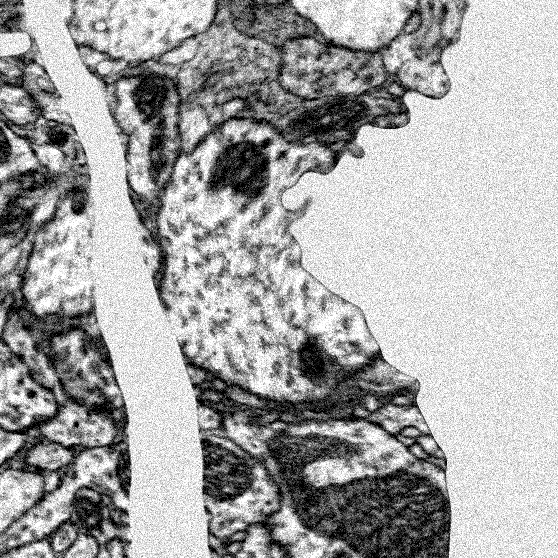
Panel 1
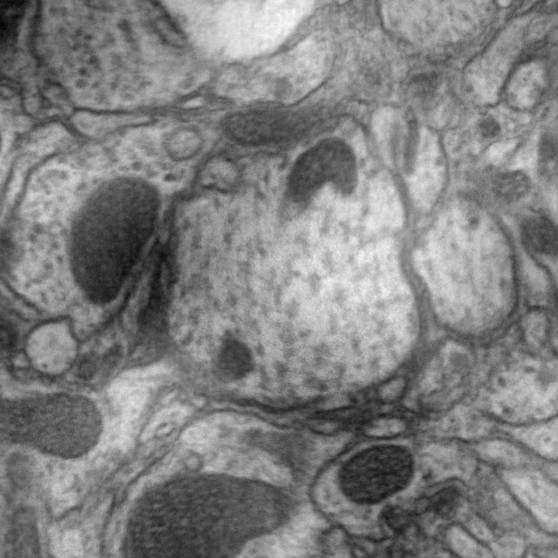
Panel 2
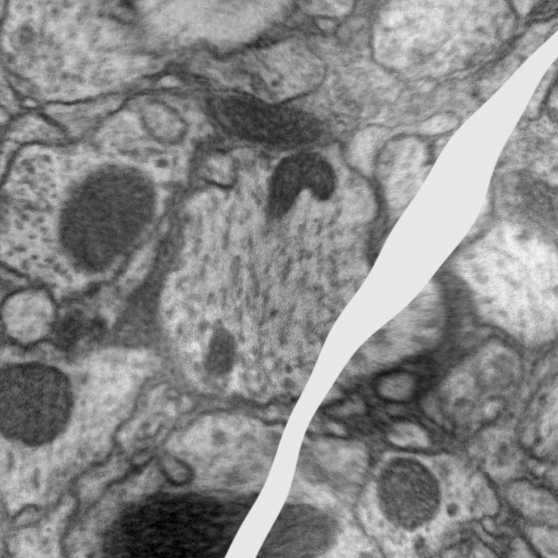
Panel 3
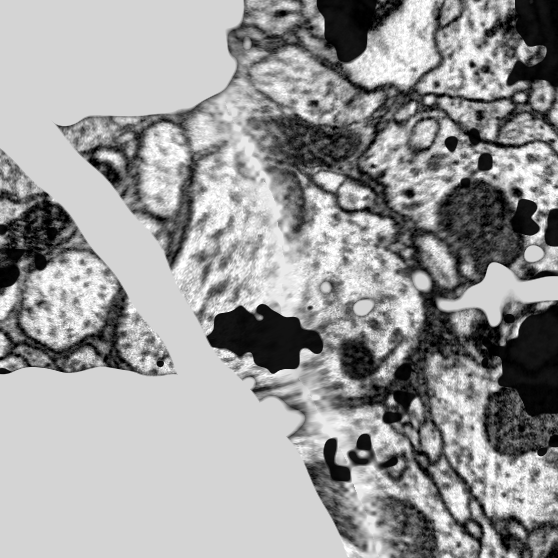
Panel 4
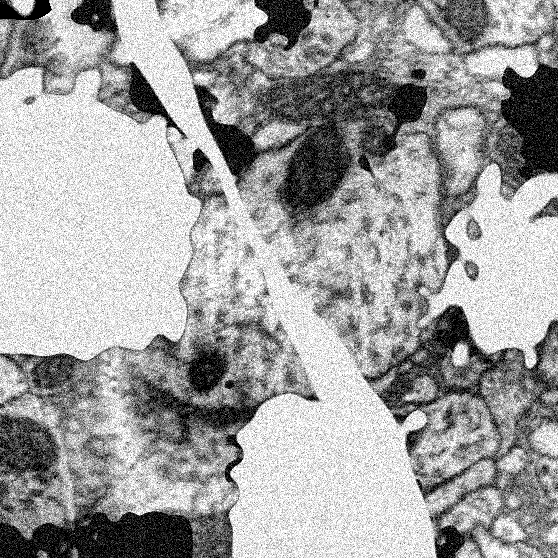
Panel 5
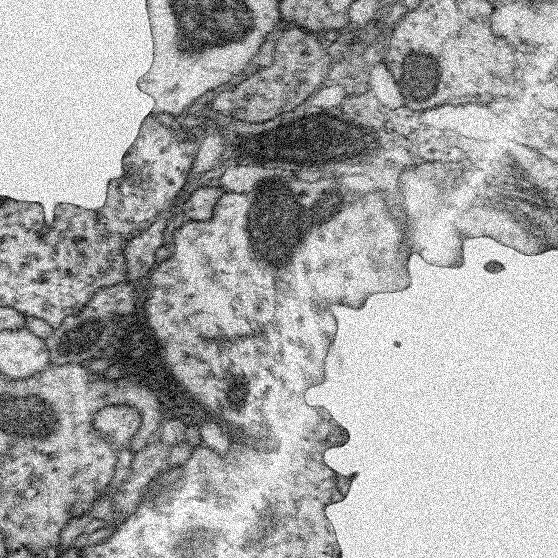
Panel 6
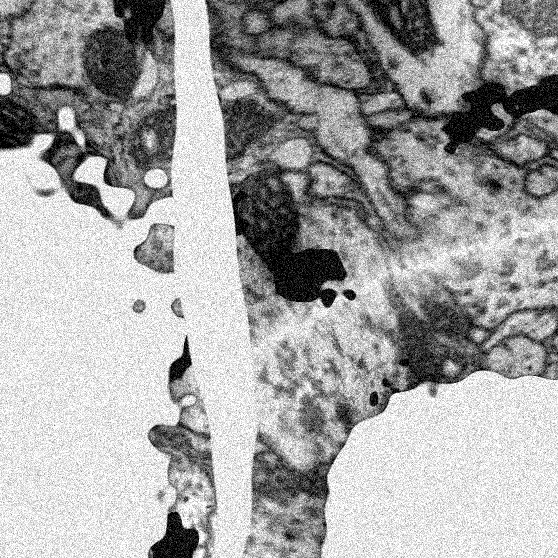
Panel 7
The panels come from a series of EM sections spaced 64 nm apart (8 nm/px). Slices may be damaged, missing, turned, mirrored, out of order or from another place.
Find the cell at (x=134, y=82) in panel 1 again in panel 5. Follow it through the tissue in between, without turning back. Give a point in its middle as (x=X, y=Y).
(x=460, y=130)

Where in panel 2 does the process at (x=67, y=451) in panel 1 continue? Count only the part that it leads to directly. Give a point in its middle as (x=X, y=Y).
(x=496, y=452)

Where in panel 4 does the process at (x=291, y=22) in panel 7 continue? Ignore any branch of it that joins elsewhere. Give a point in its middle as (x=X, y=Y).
(x=292, y=81)

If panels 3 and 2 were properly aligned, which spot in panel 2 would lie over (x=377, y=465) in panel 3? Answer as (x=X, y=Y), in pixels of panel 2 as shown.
(x=349, y=453)

